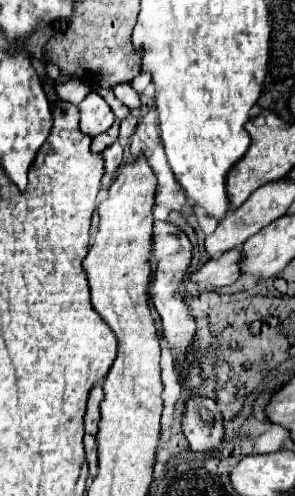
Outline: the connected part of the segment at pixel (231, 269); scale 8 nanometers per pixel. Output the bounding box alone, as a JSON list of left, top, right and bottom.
[191,249,241,287]

